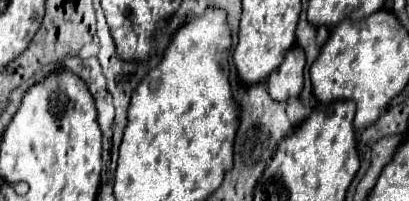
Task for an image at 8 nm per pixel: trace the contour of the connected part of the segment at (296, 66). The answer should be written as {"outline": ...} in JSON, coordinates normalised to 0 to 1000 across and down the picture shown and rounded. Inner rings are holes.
{"outline":[[[714,234],[699,254],[689,323],[655,383],[655,463],[670,502],[704,502],[738,463],[743,323],[748,323],[743,244]]]}

